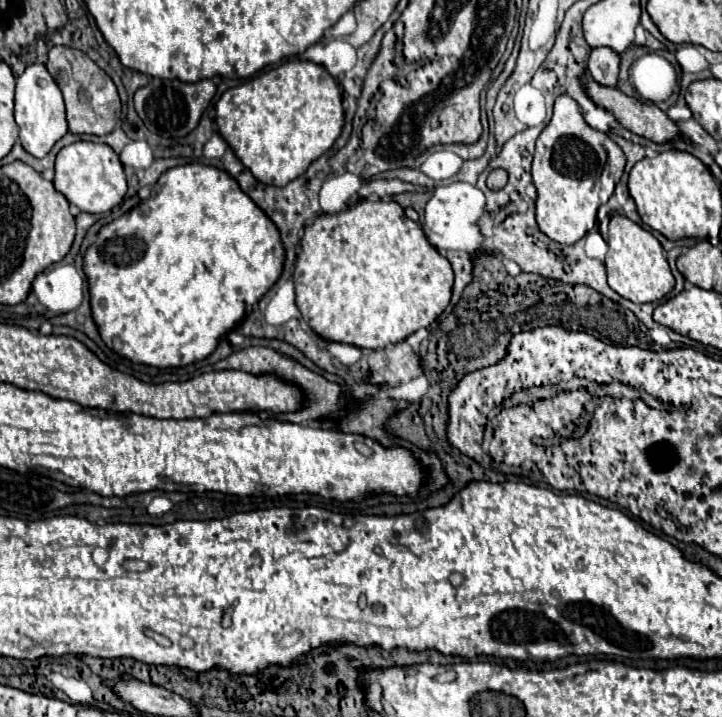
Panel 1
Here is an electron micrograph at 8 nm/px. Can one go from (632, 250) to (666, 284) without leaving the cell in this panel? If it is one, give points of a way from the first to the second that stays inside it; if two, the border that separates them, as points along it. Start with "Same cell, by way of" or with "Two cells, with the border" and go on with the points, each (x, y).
Same cell, by way of (634, 259), (650, 278)

